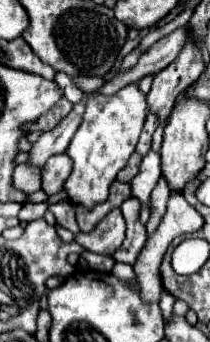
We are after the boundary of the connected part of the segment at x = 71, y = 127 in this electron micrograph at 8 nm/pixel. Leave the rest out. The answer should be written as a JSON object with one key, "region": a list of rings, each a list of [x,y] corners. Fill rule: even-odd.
{"region":[[[84,96],[78,104],[74,104],[74,108],[72,108],[72,112],[68,114],[68,118],[66,118],[66,120],[62,118],[62,122],[60,122],[54,130],[48,130],[48,132],[44,132],[44,134],[38,138],[38,142],[36,142],[34,148],[30,150],[30,162],[32,162],[32,164],[44,166],[44,162],[46,162],[50,156],[54,156],[54,154],[58,154],[58,152],[66,152],[66,148],[68,148],[74,132],[76,132],[78,126],[82,124],[82,114],[84,114],[84,110],[86,110],[86,108],[84,108],[84,106],[86,106],[86,98],[88,98],[88,96]]]}

